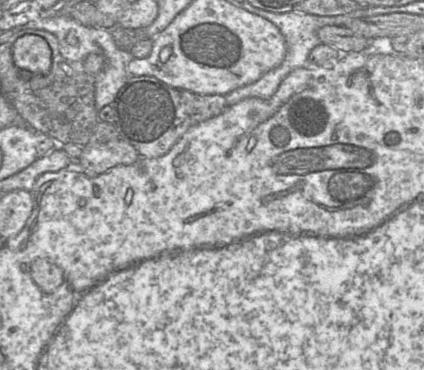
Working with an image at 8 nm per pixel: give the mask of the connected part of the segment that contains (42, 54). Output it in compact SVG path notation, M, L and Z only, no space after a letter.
M25 35L12 44L14 64L33 74L47 73L52 63L52 47L41 36Z

